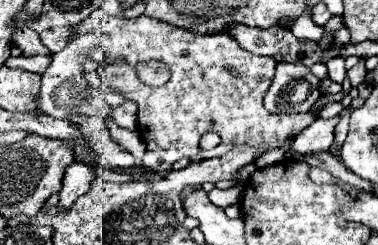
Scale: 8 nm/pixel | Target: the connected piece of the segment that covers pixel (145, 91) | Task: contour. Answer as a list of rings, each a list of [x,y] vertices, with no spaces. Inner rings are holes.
[[[138,16],[132,20],[124,18],[112,18],[110,20],[110,40],[104,46],[106,54],[118,54],[126,60],[124,66],[106,66],[100,70],[100,78],[114,90],[120,90],[128,100],[134,100],[138,104],[138,132],[146,144],[146,156],[144,156],[144,166],[156,172],[170,170],[172,164],[180,158],[192,158],[192,156],[202,156],[202,158],[212,158],[212,156],[222,156],[232,146],[236,144],[250,144],[250,146],[266,146],[266,148],[278,148],[284,144],[284,140],[290,134],[302,132],[306,126],[310,126],[316,116],[312,112],[304,114],[270,114],[266,112],[262,98],[272,84],[272,76],[276,70],[276,60],[272,56],[258,56],[252,54],[230,36],[230,34],[212,34],[212,36],[200,36],[192,32],[184,32],[182,28],[176,28],[168,22],[150,18],[150,16]],[[158,60],[168,66],[170,70],[170,80],[164,86],[148,86],[142,82],[136,74],[136,66],[140,62],[150,62]],[[204,132],[216,132],[220,134],[222,142],[216,150],[204,152],[198,146],[198,140]]]

